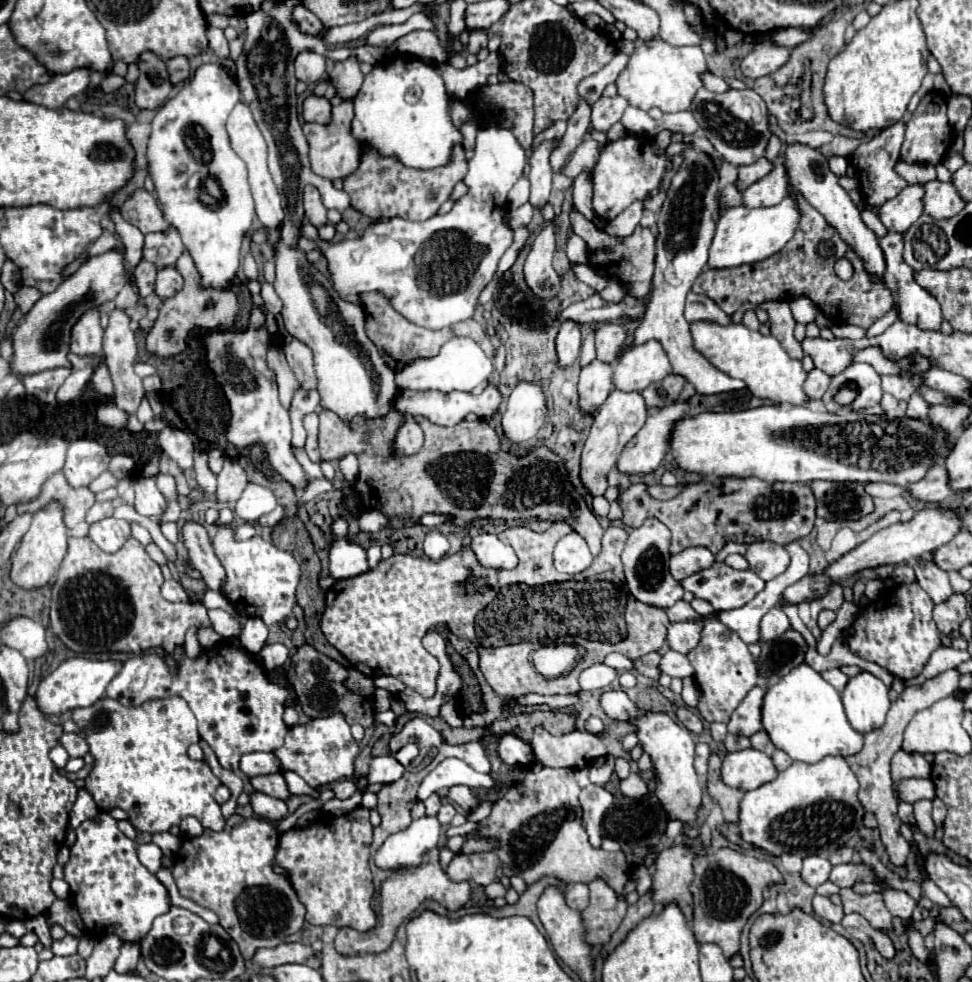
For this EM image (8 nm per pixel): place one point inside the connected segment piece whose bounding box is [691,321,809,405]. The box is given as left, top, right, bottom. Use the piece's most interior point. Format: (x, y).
(759, 360)

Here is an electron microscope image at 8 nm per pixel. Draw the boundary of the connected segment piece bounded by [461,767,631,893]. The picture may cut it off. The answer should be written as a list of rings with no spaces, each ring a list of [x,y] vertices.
[[[543,767],[539,773],[529,773],[525,779],[507,789],[507,793],[493,805],[491,813],[479,821],[477,829],[467,833],[467,841],[461,847],[461,853],[471,855],[479,851],[493,851],[501,861],[501,869],[505,877],[519,875],[527,885],[537,883],[543,877],[555,877],[561,883],[591,883],[595,877],[603,877],[611,889],[617,893],[623,891],[631,869],[625,863],[625,855],[621,853],[605,853],[603,849],[595,849],[587,841],[587,833],[581,825],[581,807],[579,807],[579,785],[573,777],[573,769],[553,769]]]

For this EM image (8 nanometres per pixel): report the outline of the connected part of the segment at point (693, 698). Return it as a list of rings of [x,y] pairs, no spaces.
[[[683,679],[683,691],[681,691],[681,697],[683,697],[683,701],[685,701],[689,707],[697,707],[699,691],[697,691],[697,685],[695,685],[693,679]]]

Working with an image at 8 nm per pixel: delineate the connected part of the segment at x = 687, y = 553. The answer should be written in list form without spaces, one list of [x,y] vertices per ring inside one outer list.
[[[689,547],[671,557],[671,575],[681,581],[691,573],[699,573],[699,569],[709,569],[715,563],[715,557],[705,547]]]

